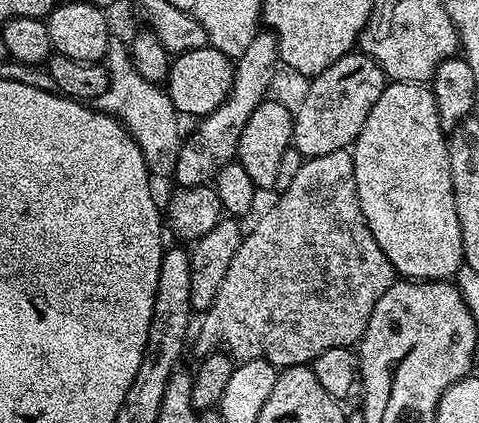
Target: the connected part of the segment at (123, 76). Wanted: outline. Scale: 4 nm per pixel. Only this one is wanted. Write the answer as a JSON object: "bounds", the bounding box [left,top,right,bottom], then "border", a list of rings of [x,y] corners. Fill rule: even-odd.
{"bounds":[93,38,183,179],"border":[[[119,38],[111,40],[103,64],[110,74],[109,90],[93,101],[95,110],[109,113],[123,123],[127,132],[141,146],[147,169],[150,170],[152,177],[156,179],[172,177],[180,154],[183,133],[181,134],[179,130],[179,113],[166,89],[137,74],[131,60],[130,49],[124,41],[123,43],[119,41]]]}

